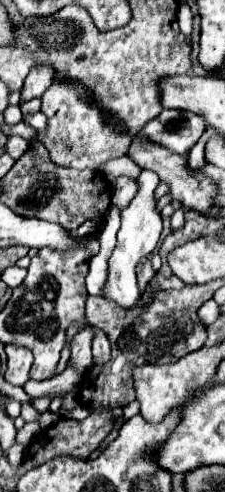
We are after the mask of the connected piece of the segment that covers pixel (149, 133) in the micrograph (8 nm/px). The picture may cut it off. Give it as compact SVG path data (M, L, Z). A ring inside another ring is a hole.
M162 110L162 114L158 114L138 132L138 136L146 136L148 142L154 142L170 152L186 154L202 136L204 128L204 118L194 112Z

